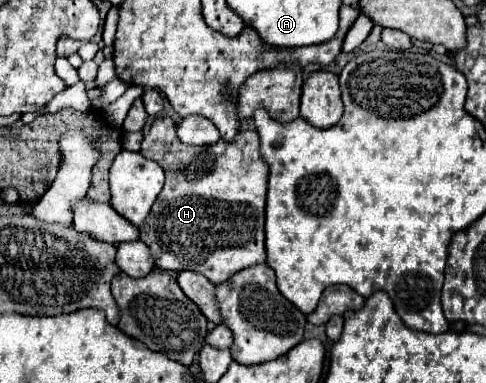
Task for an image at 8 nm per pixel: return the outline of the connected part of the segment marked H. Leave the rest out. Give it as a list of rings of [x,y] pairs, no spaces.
[[[168,116],[156,118],[150,132],[142,140],[142,154],[150,160],[156,158],[166,172],[166,186],[158,202],[140,226],[140,240],[152,250],[156,266],[162,270],[194,270],[220,284],[234,272],[254,264],[266,262],[266,188],[268,164],[260,158],[260,136],[256,130],[242,130],[232,142],[216,142],[212,146],[188,146],[176,138],[176,124]]]

